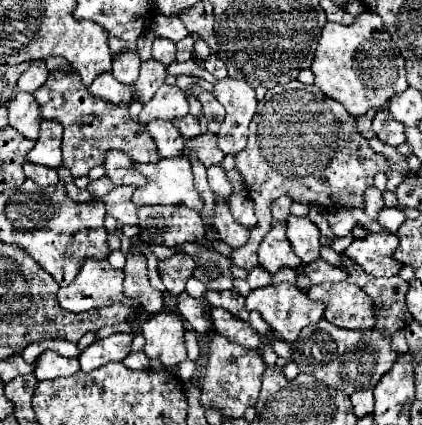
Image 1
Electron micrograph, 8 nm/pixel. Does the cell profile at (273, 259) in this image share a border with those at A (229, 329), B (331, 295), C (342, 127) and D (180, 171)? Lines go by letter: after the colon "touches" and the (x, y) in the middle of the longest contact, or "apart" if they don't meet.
A: apart
B: apart
C: touches (262, 240)
D: apart

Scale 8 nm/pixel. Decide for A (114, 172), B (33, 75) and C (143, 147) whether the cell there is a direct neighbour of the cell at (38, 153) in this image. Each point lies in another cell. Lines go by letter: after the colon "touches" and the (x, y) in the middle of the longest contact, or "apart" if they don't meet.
A: apart
B: apart
C: touches (61, 136)

